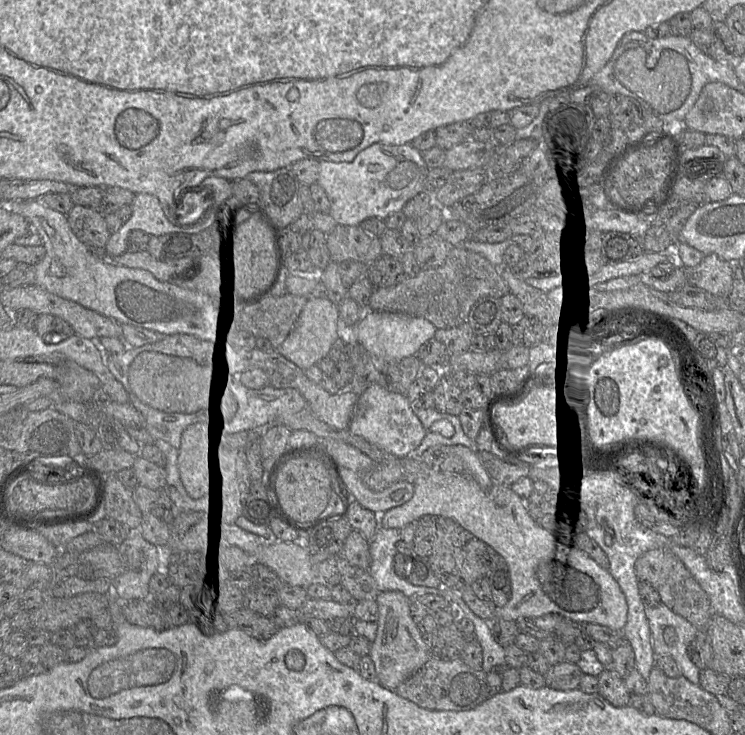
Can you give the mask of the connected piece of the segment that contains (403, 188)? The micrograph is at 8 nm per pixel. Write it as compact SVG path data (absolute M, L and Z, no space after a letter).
M374 143L360 151L351 161L319 162L317 183L330 200L329 214L339 225L360 225L365 219L385 219L401 211L408 200L426 190L429 171L422 152L412 144Z

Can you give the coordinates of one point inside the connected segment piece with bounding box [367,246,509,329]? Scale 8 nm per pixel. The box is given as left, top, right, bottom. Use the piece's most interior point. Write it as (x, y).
(444, 295)

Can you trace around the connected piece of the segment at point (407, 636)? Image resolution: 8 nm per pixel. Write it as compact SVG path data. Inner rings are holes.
M398 591L380 592L376 598L378 605L378 630L371 643L369 656L372 659L378 683L395 690L400 684L417 672L432 657L422 634L411 614L411 600Z

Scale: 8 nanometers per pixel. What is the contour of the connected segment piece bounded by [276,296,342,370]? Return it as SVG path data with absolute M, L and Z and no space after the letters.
M307 297L307 303L294 328L284 342L276 348L282 356L302 370L317 365L321 359L327 357L334 342L342 336L338 304L333 303L328 298Z

